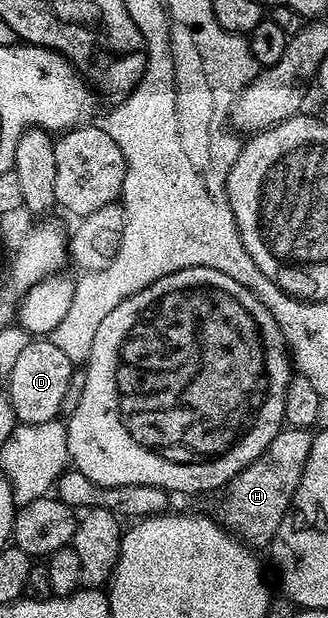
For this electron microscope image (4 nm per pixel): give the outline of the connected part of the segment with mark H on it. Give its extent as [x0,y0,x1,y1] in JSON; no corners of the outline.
[226,427,312,549]

